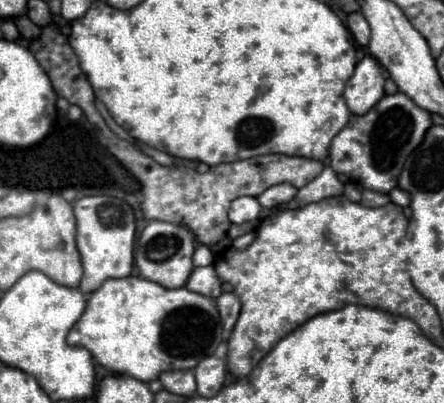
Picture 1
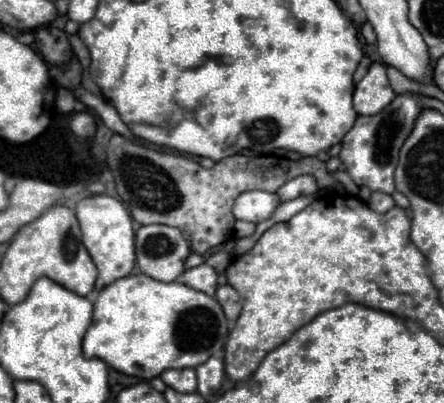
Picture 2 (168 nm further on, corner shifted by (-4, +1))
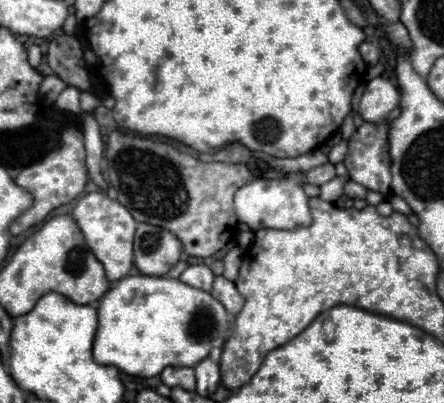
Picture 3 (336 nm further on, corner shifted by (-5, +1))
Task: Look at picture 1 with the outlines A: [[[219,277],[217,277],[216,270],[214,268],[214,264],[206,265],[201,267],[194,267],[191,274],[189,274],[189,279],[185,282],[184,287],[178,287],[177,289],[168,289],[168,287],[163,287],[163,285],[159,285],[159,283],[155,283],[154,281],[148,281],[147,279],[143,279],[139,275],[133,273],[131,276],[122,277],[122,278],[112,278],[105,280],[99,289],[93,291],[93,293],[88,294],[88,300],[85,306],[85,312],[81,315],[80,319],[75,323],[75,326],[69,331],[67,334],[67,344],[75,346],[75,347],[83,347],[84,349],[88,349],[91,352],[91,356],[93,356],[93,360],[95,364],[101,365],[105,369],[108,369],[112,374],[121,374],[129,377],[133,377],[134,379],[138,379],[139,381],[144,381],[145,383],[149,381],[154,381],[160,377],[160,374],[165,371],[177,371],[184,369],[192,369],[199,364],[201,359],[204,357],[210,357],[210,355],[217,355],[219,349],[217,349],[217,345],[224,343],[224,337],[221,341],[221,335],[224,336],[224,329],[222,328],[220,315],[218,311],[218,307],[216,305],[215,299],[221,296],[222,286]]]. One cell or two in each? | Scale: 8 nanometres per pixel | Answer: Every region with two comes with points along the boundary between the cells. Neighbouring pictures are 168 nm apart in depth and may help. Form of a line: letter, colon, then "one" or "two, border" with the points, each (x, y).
A: two, border (184, 287), (199, 293), (214, 299)

